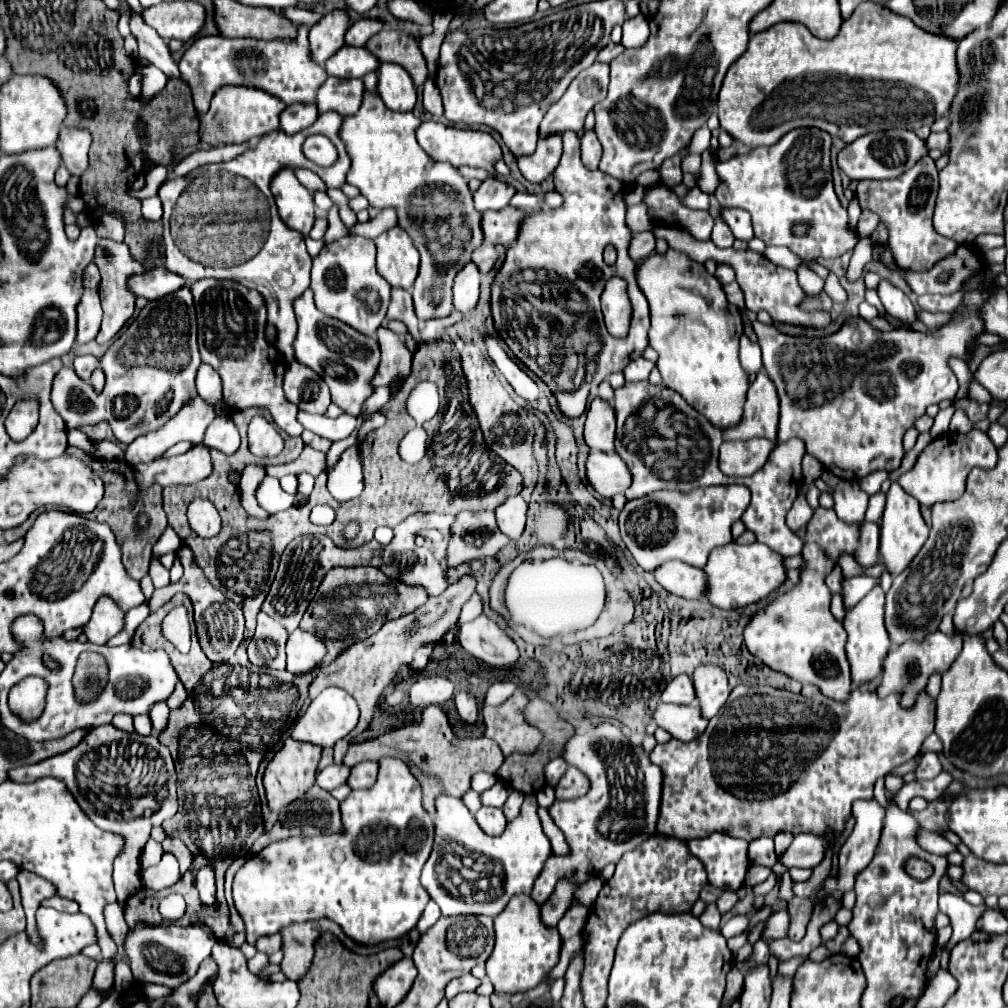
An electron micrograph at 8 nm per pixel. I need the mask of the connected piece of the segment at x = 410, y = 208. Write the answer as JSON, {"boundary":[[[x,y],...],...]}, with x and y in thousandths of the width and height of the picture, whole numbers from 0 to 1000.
{"boundary":[[[363,91],[357,111],[343,115],[336,133],[349,158],[343,181],[357,187],[361,194],[369,194],[369,206],[393,206],[395,222],[411,236],[417,250],[417,270],[409,294],[413,313],[427,317],[450,308],[450,276],[480,240],[480,230],[462,177],[448,163],[431,161],[417,147],[411,135],[415,125],[417,119],[409,111],[389,111],[375,95]]]}

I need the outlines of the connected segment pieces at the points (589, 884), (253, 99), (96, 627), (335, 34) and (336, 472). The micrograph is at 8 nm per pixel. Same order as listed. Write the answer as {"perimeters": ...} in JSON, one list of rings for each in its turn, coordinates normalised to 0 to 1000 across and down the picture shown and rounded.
{"perimeters":[[[[590,869],[585,873],[581,873],[581,875],[575,879],[575,883],[571,885],[571,891],[573,891],[577,897],[587,899],[587,897],[589,897],[589,893],[591,893],[591,889],[593,889],[593,885],[595,885],[595,881],[598,879],[599,874],[597,871]]],[[[220,85],[214,89],[208,109],[200,115],[198,127],[200,127],[200,139],[206,143],[240,143],[246,141],[254,135],[262,135],[270,129],[276,129],[278,121],[278,111],[284,107],[284,103],[258,89],[258,87],[248,87],[248,85]]],[[[101,591],[93,601],[89,617],[83,621],[83,629],[93,639],[105,639],[113,629],[121,627],[123,611],[125,607],[111,593]]],[[[329,10],[308,28],[308,48],[315,63],[321,63],[341,46],[341,34],[347,24],[343,10]]],[[[353,442],[345,444],[335,460],[325,470],[325,486],[335,498],[343,498],[353,494],[361,484],[359,474],[359,458],[357,458],[357,446]]]]}

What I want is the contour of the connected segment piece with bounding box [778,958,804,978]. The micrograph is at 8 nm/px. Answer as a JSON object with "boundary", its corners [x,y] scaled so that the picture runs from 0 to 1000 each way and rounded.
{"boundary":[[[786,950],[786,952],[780,952],[778,956],[772,958],[772,966],[778,968],[778,970],[786,970],[788,964],[790,964],[790,958],[796,954],[798,950]]]}

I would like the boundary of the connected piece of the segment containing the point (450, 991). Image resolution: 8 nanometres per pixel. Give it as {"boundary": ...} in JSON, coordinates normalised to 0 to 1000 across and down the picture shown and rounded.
{"boundary":[[[460,966],[460,968],[456,968],[456,970],[450,970],[450,972],[442,978],[442,992],[454,988],[456,984],[468,984],[468,982],[472,982],[474,978],[476,978],[476,972],[470,970],[468,966]]]}

